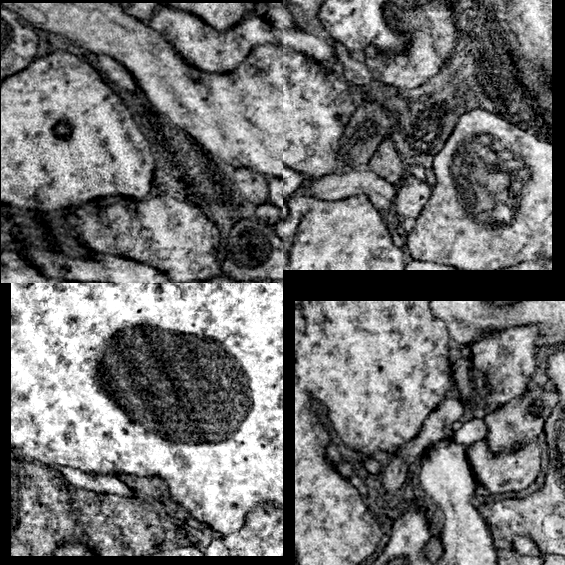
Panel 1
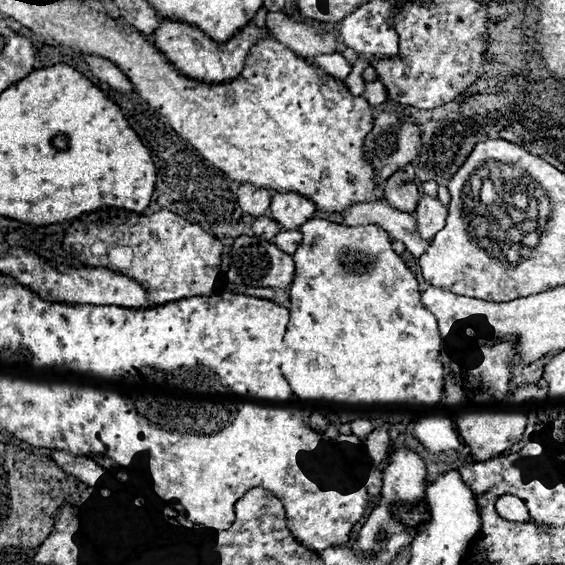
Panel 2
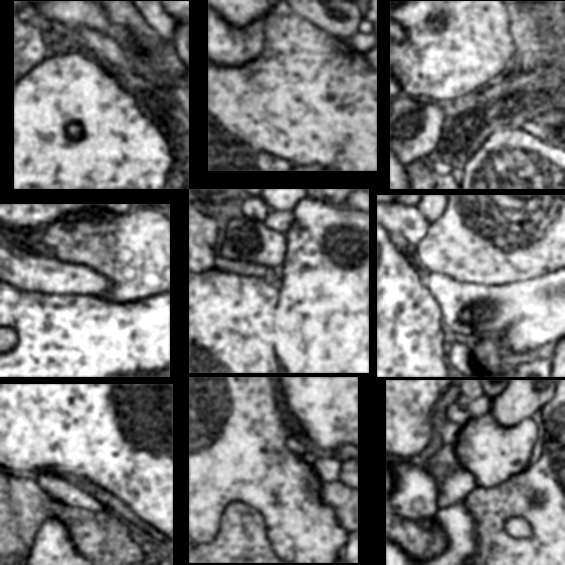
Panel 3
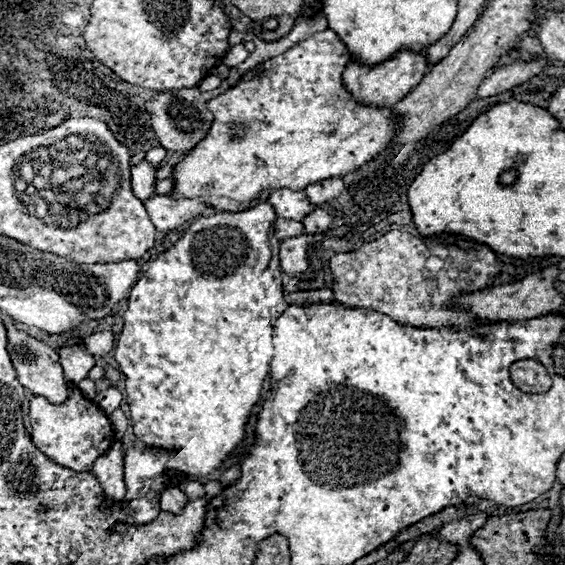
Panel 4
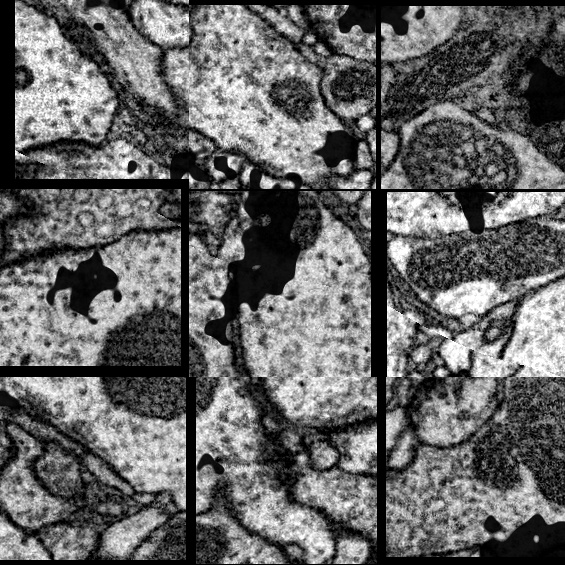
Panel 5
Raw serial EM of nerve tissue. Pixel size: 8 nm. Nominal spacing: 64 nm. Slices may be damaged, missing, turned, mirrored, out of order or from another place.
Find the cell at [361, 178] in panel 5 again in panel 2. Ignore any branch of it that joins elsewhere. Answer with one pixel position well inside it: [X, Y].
[398, 225]

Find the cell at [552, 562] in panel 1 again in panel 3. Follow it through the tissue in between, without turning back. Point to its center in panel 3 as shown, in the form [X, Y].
[517, 527]

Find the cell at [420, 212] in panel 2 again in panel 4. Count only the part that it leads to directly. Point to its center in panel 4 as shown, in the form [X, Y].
[143, 176]

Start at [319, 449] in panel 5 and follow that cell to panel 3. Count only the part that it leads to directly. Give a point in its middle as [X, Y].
[353, 470]

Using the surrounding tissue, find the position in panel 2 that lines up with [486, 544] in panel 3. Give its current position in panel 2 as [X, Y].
[478, 523]

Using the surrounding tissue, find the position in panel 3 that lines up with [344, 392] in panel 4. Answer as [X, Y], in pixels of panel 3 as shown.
[197, 356]

